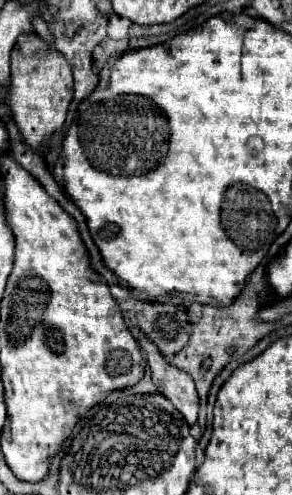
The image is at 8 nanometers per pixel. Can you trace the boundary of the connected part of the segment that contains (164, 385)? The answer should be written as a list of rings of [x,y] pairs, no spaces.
[[[140,337],[140,347],[146,351],[146,361],[150,365],[152,381],[158,393],[170,399],[172,405],[184,415],[186,423],[192,427],[198,417],[198,393],[196,393],[192,377],[172,367],[154,347],[154,343],[148,341],[146,337]]]

